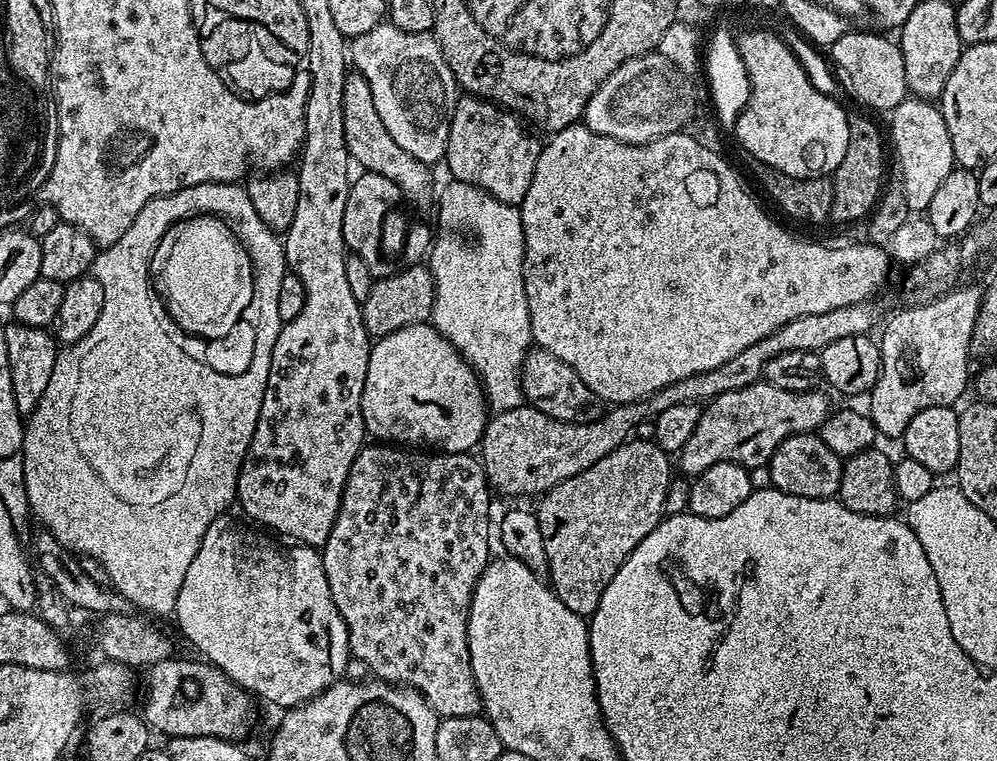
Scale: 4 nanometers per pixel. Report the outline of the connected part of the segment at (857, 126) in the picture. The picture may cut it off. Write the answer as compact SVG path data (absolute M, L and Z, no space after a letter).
M855 114L849 115L848 125L850 126L850 142L846 142L846 158L842 158L842 162L836 168L836 171L832 173L830 179L832 181L832 185L834 186L834 202L832 203L832 214L831 219L835 220L860 220L863 221L865 217L869 215L873 211L874 208L880 203L881 195L885 191L886 185L886 159L884 160L884 148L886 152L886 136L880 133L880 128L875 124L874 121L871 120L873 117L868 114L860 114L864 116L855 116Z

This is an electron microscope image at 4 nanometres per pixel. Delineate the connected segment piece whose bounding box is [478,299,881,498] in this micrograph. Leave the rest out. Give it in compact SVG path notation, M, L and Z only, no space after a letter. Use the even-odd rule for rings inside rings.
M875 299L863 300L856 302L854 306L825 310L823 314L802 314L802 318L786 322L786 326L774 330L774 334L768 334L766 338L762 338L762 342L754 342L754 346L742 350L742 354L730 358L730 362L722 362L722 366L714 366L714 370L682 378L682 382L662 386L662 390L650 394L644 400L609 407L604 415L594 422L562 422L558 418L542 414L542 410L527 402L514 410L495 413L484 427L484 436L478 445L478 459L484 465L488 487L493 493L501 492L504 496L539 498L554 486L558 486L558 482L566 482L566 478L582 474L586 466L594 466L598 458L606 458L610 450L622 446L624 441L635 433L640 422L662 414L662 410L670 410L670 406L704 406L730 390L742 390L755 384L763 377L766 362L770 362L770 358L777 354L786 354L786 350L810 350L819 353L826 346L830 346L830 342L838 342L838 338L869 335L873 331L871 328L876 323L881 323L880 308L876 303Z

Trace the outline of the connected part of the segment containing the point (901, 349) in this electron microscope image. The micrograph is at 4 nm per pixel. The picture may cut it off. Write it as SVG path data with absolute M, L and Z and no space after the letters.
M953 287L943 294L929 299L929 304L920 304L917 308L904 308L896 312L883 325L884 333L878 336L880 346L880 377L867 397L866 411L874 422L877 433L881 437L903 437L906 426L914 419L914 414L921 410L930 410L930 406L959 405L960 395L970 388L970 372L968 376L968 356L972 347L974 322L980 309L981 289Z

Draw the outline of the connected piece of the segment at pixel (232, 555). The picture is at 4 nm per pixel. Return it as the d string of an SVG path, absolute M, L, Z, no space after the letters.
M223 515L210 522L210 530L206 530L186 578L182 578L174 609L176 624L200 651L197 653L220 668L239 688L268 704L277 704L280 710L296 708L341 679L350 661L346 622L342 622L342 614L338 614L338 606L330 598L324 557L317 549L289 546L255 527L239 528L228 519Z

